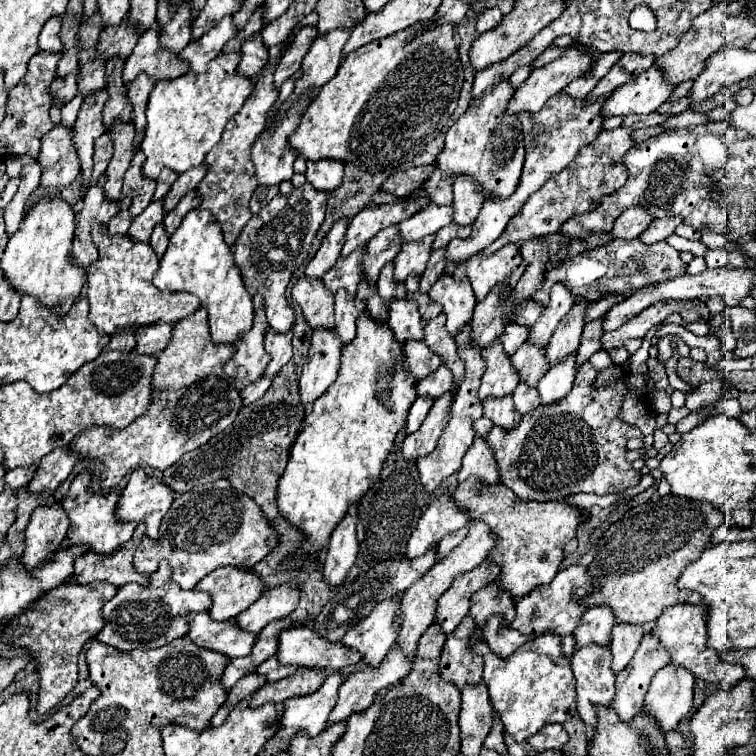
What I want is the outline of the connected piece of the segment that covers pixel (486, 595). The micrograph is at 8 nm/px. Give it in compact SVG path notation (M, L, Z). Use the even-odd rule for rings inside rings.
M497 580L491 582L491 584L487 584L485 588L481 588L477 592L477 596L471 598L471 602L473 604L471 604L469 612L477 620L477 628L475 628L473 640L481 638L481 628L487 622L489 616L503 614L507 624L511 624L513 618L515 618L515 600L513 600L513 596L511 596L509 590L501 588L501 584L497 584Z

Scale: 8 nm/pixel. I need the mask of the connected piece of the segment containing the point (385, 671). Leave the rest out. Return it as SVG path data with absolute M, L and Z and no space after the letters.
M393 644L391 650L387 652L387 656L383 658L383 662L377 666L377 668L371 668L367 664L363 664L363 668L355 670L349 674L349 678L341 684L339 688L339 700L337 700L337 706L333 708L331 716L329 716L329 724L335 724L335 722L343 722L347 720L353 712L361 712L365 708L369 708L369 704L373 702L375 694L391 684L395 684L397 680L401 680L403 676L407 676L411 672L411 660L401 652L399 644Z

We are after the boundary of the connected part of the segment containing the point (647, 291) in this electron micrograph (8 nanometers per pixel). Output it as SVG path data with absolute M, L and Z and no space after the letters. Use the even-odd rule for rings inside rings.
M725 266L725 268L717 268L717 270L705 270L705 272L697 274L697 276L683 274L683 276L665 280L665 282L651 284L651 286L647 286L647 288L641 288L641 290L637 290L635 294L631 294L627 300L623 300L621 304L613 306L613 308L607 312L605 320L603 320L603 328L605 328L605 332L615 330L615 328L623 326L629 318L637 316L639 312L643 312L645 308L649 308L651 304L661 302L661 300L693 300L693 298L707 298L707 296L723 296L723 300L725 300L727 306L739 306L741 298L749 296L749 288L751 288L751 284L753 284L751 274L733 270L733 268L729 268L729 266Z

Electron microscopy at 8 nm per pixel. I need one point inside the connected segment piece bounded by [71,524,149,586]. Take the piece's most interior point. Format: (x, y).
(117, 568)

